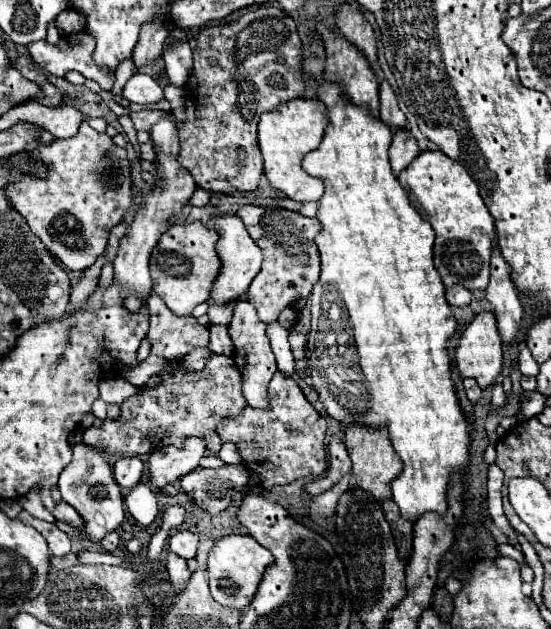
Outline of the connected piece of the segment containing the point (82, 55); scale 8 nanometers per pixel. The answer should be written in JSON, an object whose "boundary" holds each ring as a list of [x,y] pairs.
{"boundary":[[[83,30],[77,34],[61,36],[61,42],[55,46],[41,40],[41,42],[29,44],[27,48],[29,48],[31,58],[45,72],[49,72],[53,76],[65,76],[67,70],[77,70],[85,78],[99,82],[99,86],[103,90],[113,88],[115,76],[111,76],[111,74],[107,74],[95,66],[95,62],[91,58],[93,48],[95,48],[95,40],[89,34],[85,34]]]}

